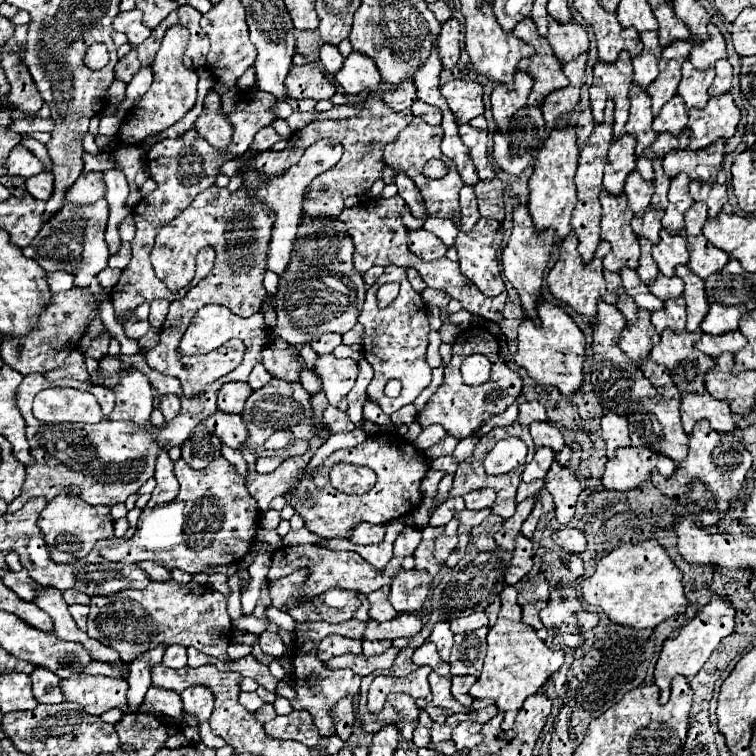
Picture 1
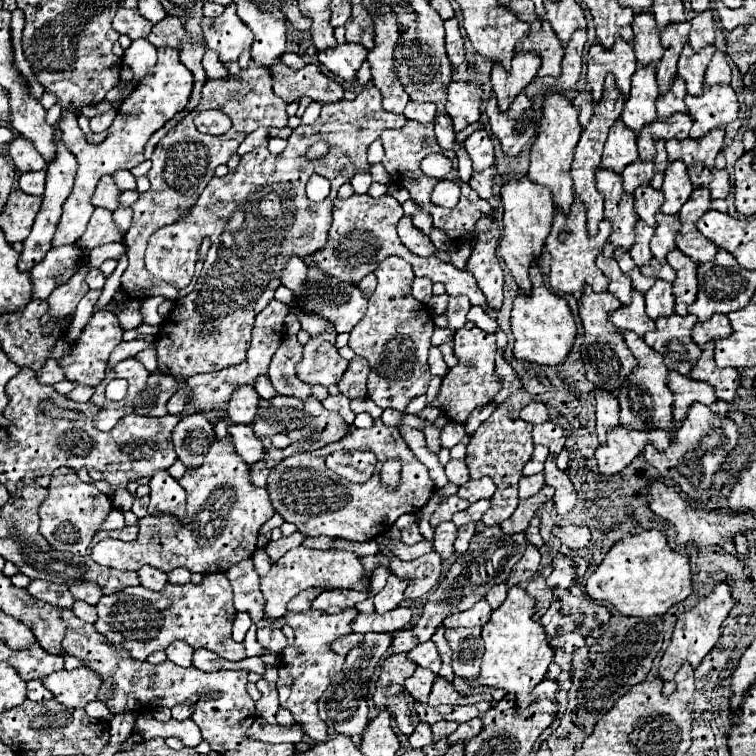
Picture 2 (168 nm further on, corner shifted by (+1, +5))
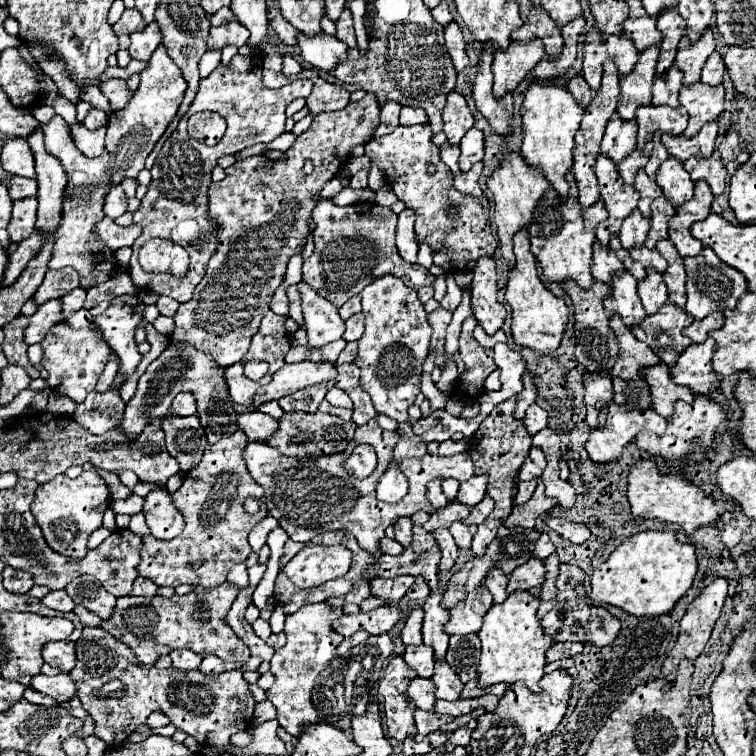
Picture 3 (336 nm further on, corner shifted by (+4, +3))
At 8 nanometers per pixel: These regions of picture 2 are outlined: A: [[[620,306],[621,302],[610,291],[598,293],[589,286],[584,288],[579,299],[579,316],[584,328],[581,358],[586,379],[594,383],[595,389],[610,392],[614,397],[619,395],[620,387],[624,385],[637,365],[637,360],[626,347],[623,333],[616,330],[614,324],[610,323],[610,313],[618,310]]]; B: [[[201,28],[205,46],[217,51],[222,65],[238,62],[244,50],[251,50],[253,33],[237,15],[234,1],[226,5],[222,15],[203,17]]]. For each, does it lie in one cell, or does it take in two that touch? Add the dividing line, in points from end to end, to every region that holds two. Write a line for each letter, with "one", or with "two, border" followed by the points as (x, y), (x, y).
A: one
B: one

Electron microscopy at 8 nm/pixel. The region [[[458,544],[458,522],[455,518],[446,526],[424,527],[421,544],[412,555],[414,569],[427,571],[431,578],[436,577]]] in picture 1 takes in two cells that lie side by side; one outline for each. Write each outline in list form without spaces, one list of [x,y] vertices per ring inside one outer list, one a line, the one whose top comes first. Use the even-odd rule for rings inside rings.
[[[453,518],[446,526],[444,526],[444,531],[435,540],[435,548],[433,555],[438,561],[442,561],[445,564],[451,552],[459,544],[458,538],[458,522]]]
[[[444,526],[422,529],[422,541],[413,552],[414,569],[427,571],[431,578],[439,574],[439,570],[444,567],[442,561],[438,561],[433,555],[435,548],[435,540],[444,531]]]

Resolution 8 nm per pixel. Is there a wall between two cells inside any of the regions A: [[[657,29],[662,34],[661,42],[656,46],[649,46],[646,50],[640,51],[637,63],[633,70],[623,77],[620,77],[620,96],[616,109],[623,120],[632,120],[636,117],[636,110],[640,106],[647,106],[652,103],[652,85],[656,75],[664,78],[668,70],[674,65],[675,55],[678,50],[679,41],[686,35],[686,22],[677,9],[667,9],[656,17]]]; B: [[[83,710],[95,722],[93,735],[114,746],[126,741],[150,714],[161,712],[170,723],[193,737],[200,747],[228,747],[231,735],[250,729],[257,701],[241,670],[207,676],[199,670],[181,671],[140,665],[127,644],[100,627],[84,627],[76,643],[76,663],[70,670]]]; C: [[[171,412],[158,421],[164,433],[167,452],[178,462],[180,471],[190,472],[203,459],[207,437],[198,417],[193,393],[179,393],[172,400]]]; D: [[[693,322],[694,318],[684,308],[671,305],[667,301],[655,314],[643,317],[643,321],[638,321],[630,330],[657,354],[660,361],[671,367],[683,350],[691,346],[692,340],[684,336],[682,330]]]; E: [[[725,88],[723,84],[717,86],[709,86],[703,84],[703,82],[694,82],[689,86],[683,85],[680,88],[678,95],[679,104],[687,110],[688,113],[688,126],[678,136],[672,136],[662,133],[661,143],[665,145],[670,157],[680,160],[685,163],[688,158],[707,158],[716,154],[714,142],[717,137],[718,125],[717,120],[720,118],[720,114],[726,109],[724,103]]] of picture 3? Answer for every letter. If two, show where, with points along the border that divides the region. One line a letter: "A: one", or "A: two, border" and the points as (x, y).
A: two, border (658, 45), (659, 52), (655, 65), (656, 74)
B: one
C: two, border (170, 412), (184, 416), (197, 415)
D: one
E: two, border (716, 121), (711, 120), (707, 122), (692, 136), (683, 134)

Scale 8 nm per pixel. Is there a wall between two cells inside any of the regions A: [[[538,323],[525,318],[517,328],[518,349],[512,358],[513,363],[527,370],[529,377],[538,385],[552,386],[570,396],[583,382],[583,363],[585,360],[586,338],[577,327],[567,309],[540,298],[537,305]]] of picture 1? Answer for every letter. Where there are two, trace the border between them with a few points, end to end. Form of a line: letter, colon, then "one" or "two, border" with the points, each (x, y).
A: one

